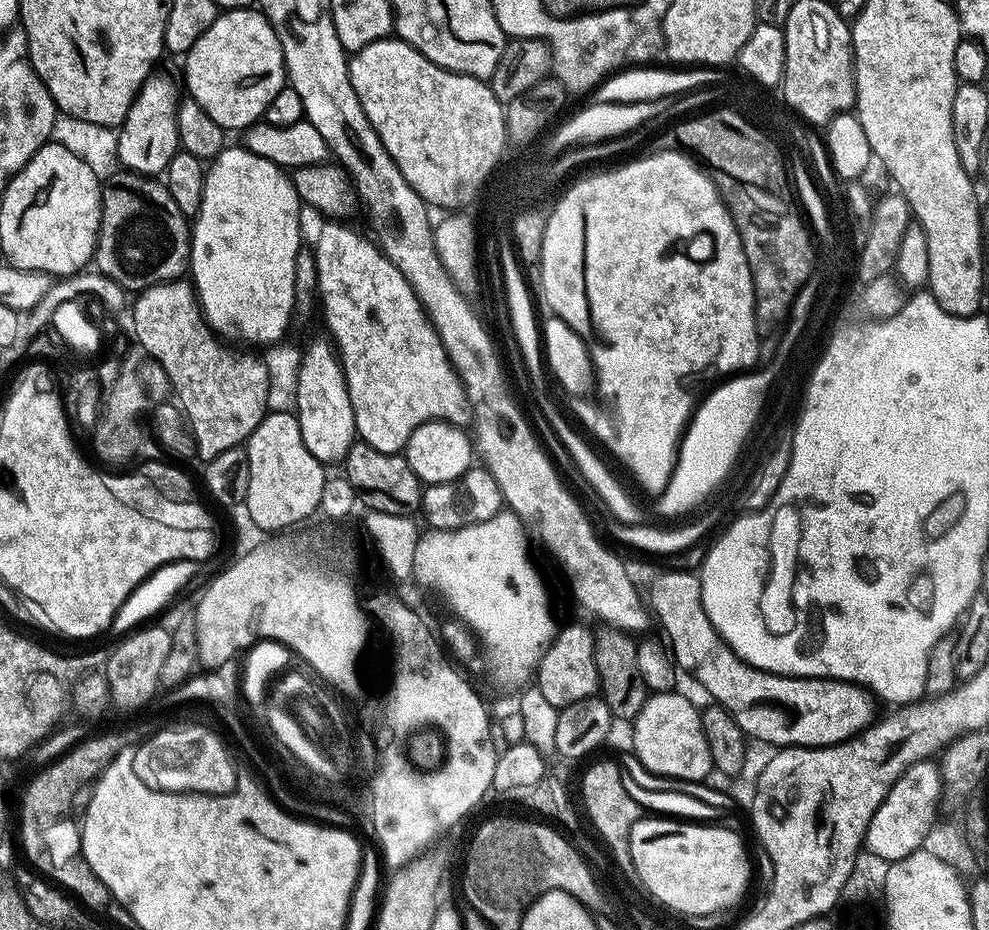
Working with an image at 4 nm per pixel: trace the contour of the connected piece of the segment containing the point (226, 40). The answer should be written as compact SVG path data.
M252 6L221 11L210 30L194 42L183 60L187 95L225 130L243 130L257 123L274 94L286 86L284 55L278 34L263 11Z

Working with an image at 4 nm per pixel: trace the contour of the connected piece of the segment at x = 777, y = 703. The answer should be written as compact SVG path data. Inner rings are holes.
M671 570L665 571L655 577L652 584L649 585L648 592L650 592L650 600L648 599L649 607L653 615L658 616L661 626L667 633L668 648L676 666L684 673L690 674L712 697L715 703L723 706L729 714L738 722L739 728L749 739L760 740L766 744L776 744L777 749L791 748L793 746L798 748L829 748L831 744L841 744L843 740L850 740L858 733L864 731L869 724L877 719L876 704L878 705L877 697L872 694L862 684L851 684L848 680L825 680L823 676L775 676L772 672L760 671L757 668L750 667L744 660L738 659L727 644L723 643L720 636L713 628L713 624L709 620L701 602L701 582L699 575L689 572L673 572Z

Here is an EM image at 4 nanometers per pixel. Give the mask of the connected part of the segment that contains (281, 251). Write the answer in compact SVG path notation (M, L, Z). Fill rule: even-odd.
M226 146L216 159L207 165L204 174L204 189L202 190L202 206L200 213L194 217L192 229L192 258L190 261L190 280L196 290L196 298L200 301L200 310L204 313L204 321L208 323L208 327L216 333L217 336L225 341L245 340L245 345L256 346L252 344L264 344L263 346L271 346L285 339L284 330L288 326L288 322L292 322L294 318L293 306L295 304L294 294L294 276L295 276L295 259L302 247L300 241L300 208L302 209L302 201L296 187L292 184L292 177L285 169L279 168L274 162L270 162L266 158L258 158L258 154L254 154L250 149L243 146Z

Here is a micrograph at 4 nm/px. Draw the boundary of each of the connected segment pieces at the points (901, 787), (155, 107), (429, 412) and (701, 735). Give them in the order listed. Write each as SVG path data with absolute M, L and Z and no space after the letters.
M923 760L907 768L894 782L890 794L878 806L864 835L864 844L883 862L906 858L911 852L923 849L927 832L933 828L931 823L932 804L940 790L940 770L932 760Z
M153 74L144 81L118 129L117 158L127 171L159 177L167 169L170 158L174 158L174 154L181 151L178 138L178 110L181 99L182 92L176 89L175 82L168 76Z
M324 222L314 243L318 304L320 308L324 307L327 335L344 368L350 406L354 406L357 437L363 443L374 446L374 450L400 454L408 444L410 434L426 422L444 420L448 424L467 425L470 420L468 395L410 282L406 282L398 266L386 259L369 237L368 241L354 229L340 223L344 222Z
M680 690L653 692L631 721L631 751L641 760L642 766L654 775L672 779L707 781L713 771L710 746L706 746L706 734L700 721L701 709L695 708Z

